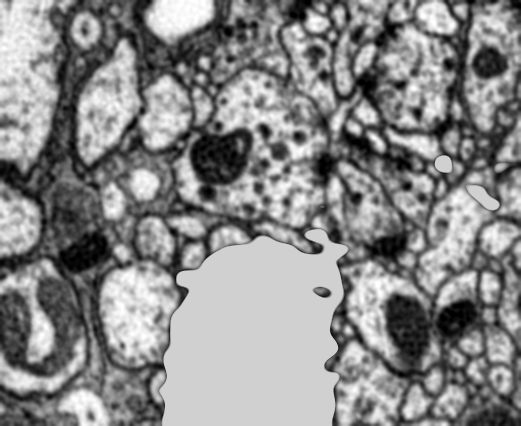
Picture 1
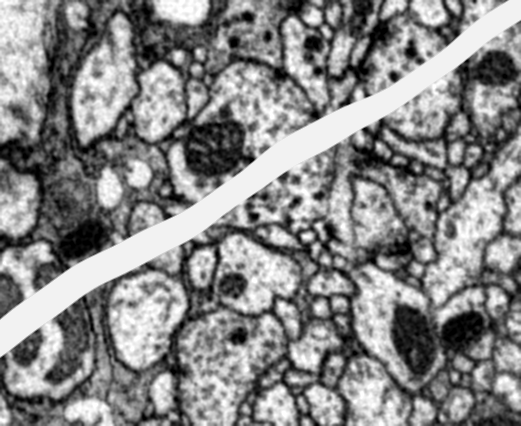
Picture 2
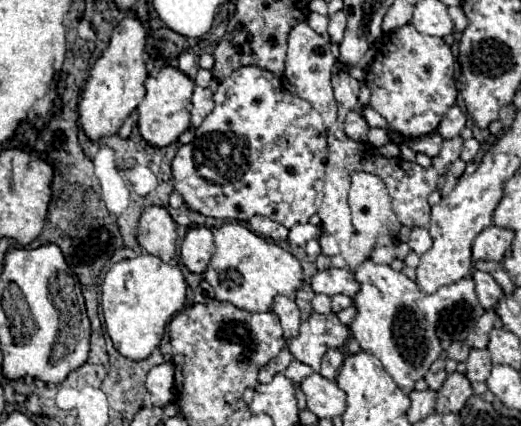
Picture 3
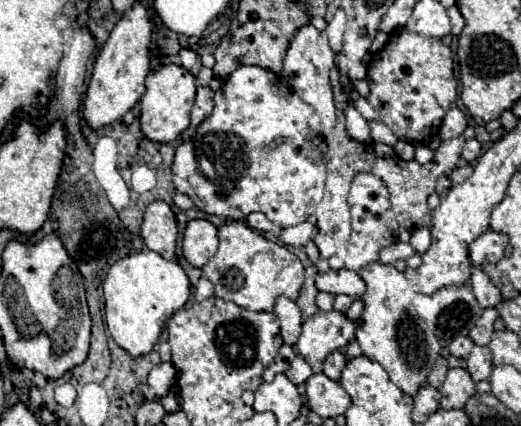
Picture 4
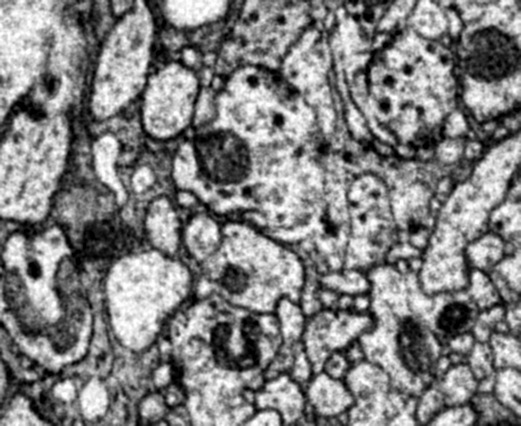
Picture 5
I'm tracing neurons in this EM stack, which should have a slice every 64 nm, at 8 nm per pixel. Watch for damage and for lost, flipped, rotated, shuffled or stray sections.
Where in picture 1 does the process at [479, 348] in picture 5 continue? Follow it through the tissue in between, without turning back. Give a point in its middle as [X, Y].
[476, 371]

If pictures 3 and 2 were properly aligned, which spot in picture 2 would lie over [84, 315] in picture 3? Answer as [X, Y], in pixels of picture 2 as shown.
[91, 326]

